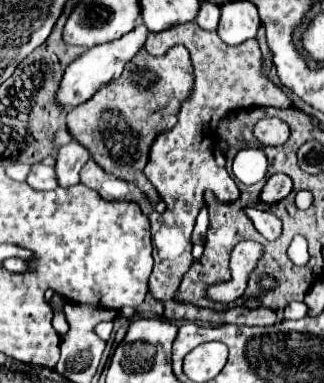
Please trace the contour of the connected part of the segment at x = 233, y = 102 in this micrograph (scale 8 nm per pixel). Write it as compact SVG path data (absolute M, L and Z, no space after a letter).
M183 23L181 27L171 27L169 31L161 33L149 33L145 43L145 49L152 56L161 56L171 49L173 45L185 45L191 53L193 69L195 69L195 83L189 97L183 101L181 111L178 114L178 122L167 133L161 133L149 153L149 163L145 167L147 179L157 187L161 199L167 203L167 209L163 213L157 213L153 205L149 203L147 195L129 181L117 179L115 175L105 173L101 167L93 163L93 159L81 169L81 183L95 189L103 199L109 201L135 201L141 205L145 215L151 219L151 234L155 257L155 267L149 277L149 295L163 303L165 319L187 319L187 321L203 321L203 323L235 323L235 325L273 325L277 321L277 313L273 309L259 309L259 311L245 311L243 307L229 307L225 311L213 311L213 309L201 309L193 303L181 303L175 299L175 291L179 289L183 275L193 265L191 255L191 231L195 225L195 217L199 215L203 201L203 191L213 189L215 197L221 201L237 201L239 187L231 179L231 175L217 167L215 157L209 155L209 147L201 147L203 139L209 137L211 141L217 141L217 127L221 119L225 119L229 113L249 109L249 107L277 107L287 109L293 105L291 97L283 93L267 75L263 75L263 57L259 43L251 39L249 43L243 43L241 47L229 47L225 45L217 33L201 31L197 23Z

